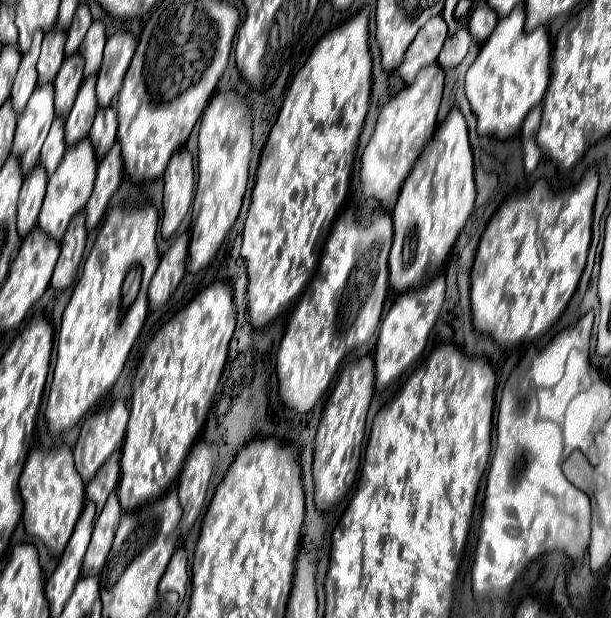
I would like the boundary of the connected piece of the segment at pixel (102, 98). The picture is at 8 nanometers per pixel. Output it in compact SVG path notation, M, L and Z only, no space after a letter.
M115 32L105 46L101 70L97 74L97 102L101 108L111 106L113 96L121 90L123 76L135 54L137 38L131 32Z

